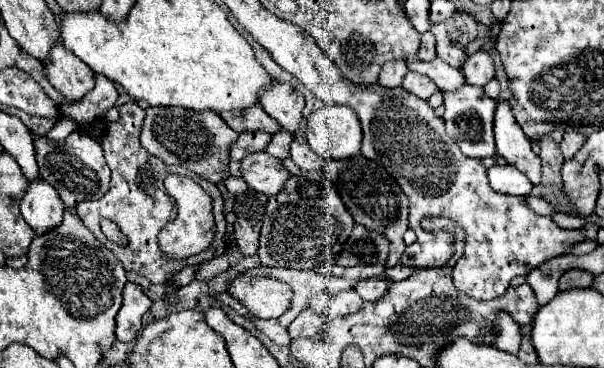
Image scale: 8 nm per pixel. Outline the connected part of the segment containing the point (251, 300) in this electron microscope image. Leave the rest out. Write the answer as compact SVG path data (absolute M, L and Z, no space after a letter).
M236 276L228 292L258 318L280 318L292 300L292 288L268 276Z

